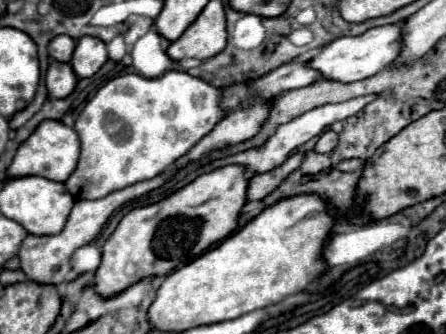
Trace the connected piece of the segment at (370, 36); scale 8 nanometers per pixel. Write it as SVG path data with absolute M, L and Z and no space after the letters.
M405 20L395 22L395 24L387 24L387 26L371 28L361 36L337 38L335 42L327 44L319 56L311 58L309 64L311 64L311 68L319 70L321 76L327 80L355 82L355 80L369 78L369 76L377 74L379 70L383 70L385 66L395 62L395 58L401 52L401 46L403 46L403 28L405 28Z

